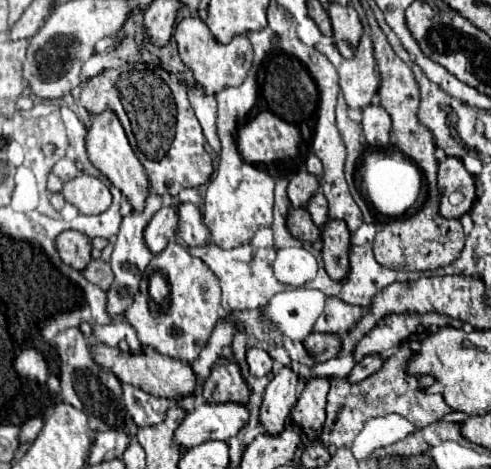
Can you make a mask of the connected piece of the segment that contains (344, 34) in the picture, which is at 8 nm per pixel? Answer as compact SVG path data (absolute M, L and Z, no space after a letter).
M331 2L327 6L327 14L329 14L331 24L333 24L335 46L339 48L339 52L345 58L351 58L353 50L359 44L359 38L363 34L363 26L359 22L359 16L357 16L355 8L351 4L343 6L339 2Z

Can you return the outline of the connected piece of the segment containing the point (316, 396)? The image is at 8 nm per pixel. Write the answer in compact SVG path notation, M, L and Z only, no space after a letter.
M311 378L291 410L291 420L301 426L305 442L315 440L325 422L327 390L329 378Z

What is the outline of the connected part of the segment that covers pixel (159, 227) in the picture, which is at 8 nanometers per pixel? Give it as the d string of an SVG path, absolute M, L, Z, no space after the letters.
M163 206L159 212L155 212L155 216L149 220L149 224L145 226L145 232L143 232L143 238L145 238L151 254L159 254L165 250L167 240L171 236L175 236L177 222L179 220L177 220L175 206Z

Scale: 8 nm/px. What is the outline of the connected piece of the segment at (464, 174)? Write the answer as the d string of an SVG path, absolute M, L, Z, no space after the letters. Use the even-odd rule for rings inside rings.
M445 158L439 164L437 186L439 186L439 214L443 218L461 218L471 210L475 200L475 178L465 170L459 158ZM451 192L463 194L461 204L453 208L449 208L447 204L447 198Z

